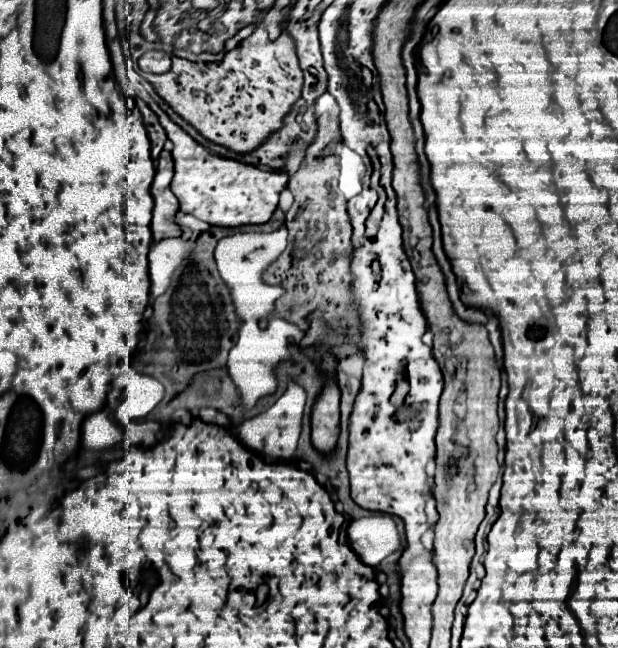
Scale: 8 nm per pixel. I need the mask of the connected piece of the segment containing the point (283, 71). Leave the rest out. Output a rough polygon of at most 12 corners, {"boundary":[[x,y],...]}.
{"boundary":[[258,26],[222,62],[142,76],[204,138],[252,152],[304,78]]}

